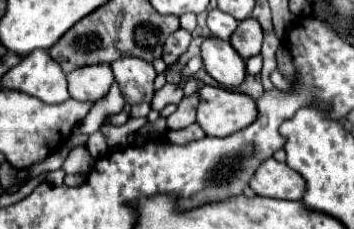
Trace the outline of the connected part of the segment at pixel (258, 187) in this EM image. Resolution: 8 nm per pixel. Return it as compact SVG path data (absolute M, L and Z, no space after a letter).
M267 158L253 174L249 186L257 196L279 198L279 200L299 200L303 196L303 178L293 170L287 170L287 164Z

